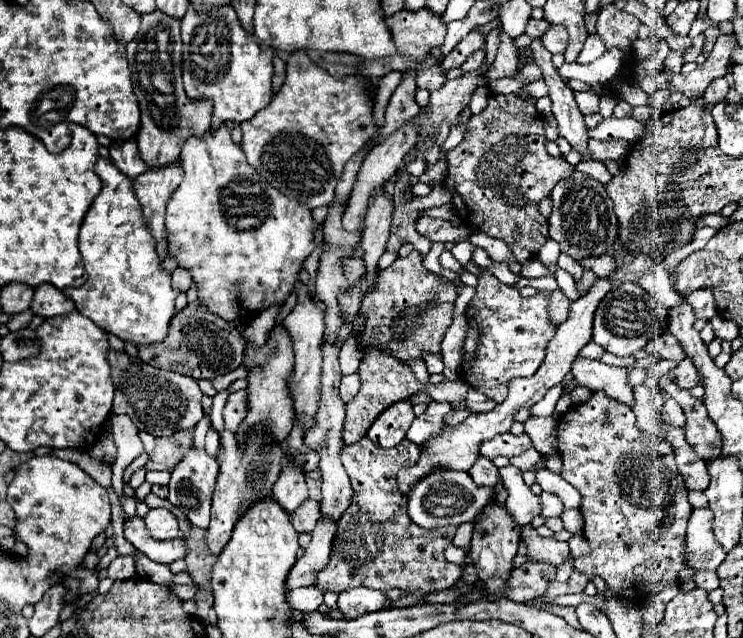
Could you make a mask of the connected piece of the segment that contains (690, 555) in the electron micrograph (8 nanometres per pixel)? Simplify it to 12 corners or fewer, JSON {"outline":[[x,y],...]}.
{"outline":[[712,509],[692,511],[684,561],[716,571],[724,549],[712,535]]}

